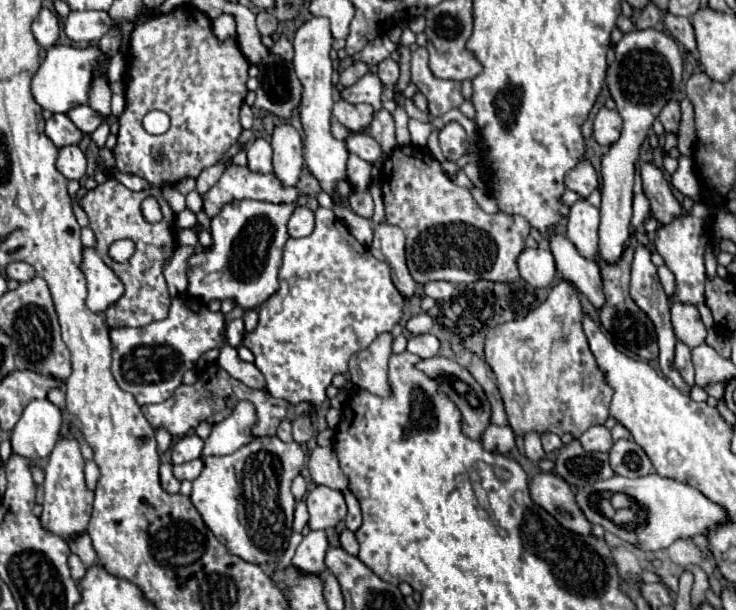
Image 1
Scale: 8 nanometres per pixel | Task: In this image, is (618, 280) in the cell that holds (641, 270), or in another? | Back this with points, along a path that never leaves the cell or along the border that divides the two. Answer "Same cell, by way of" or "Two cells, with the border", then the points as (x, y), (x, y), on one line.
Two cells, with the border (639, 244), (636, 246), (633, 255), (629, 293), (632, 300), (640, 307), (640, 310), (645, 312), (646, 316), (654, 323), (659, 350)

